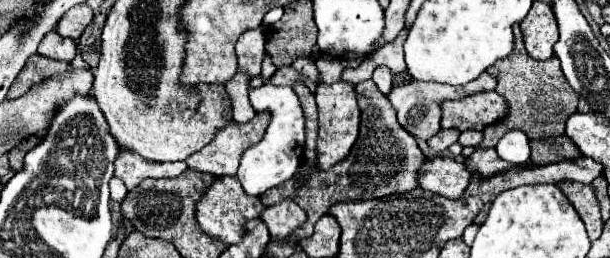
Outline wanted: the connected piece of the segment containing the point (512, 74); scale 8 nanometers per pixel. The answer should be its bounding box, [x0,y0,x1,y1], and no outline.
[479,24,579,148]

